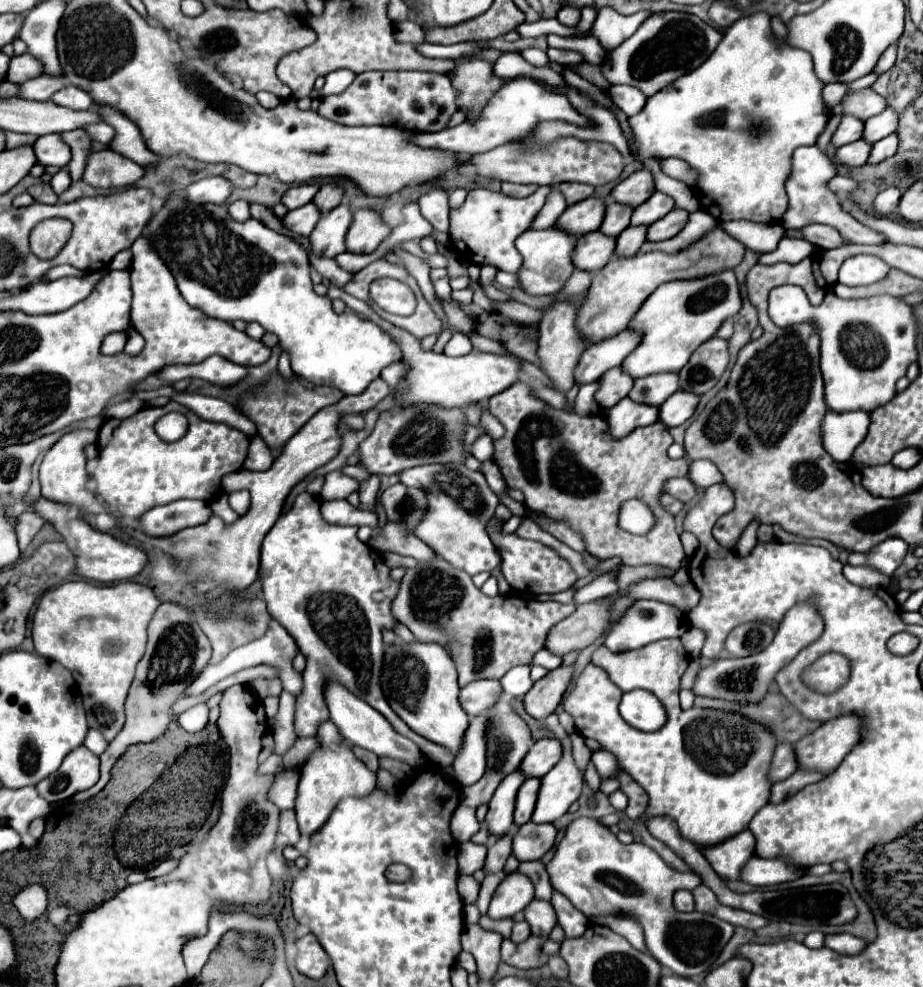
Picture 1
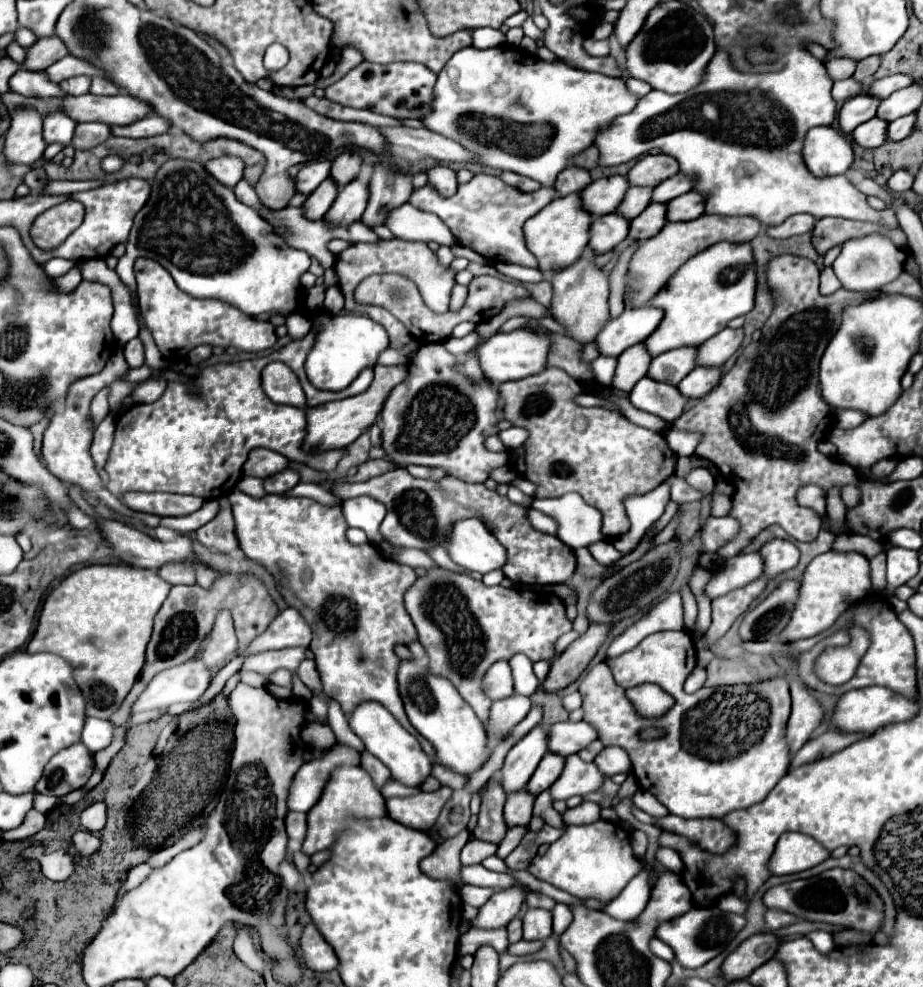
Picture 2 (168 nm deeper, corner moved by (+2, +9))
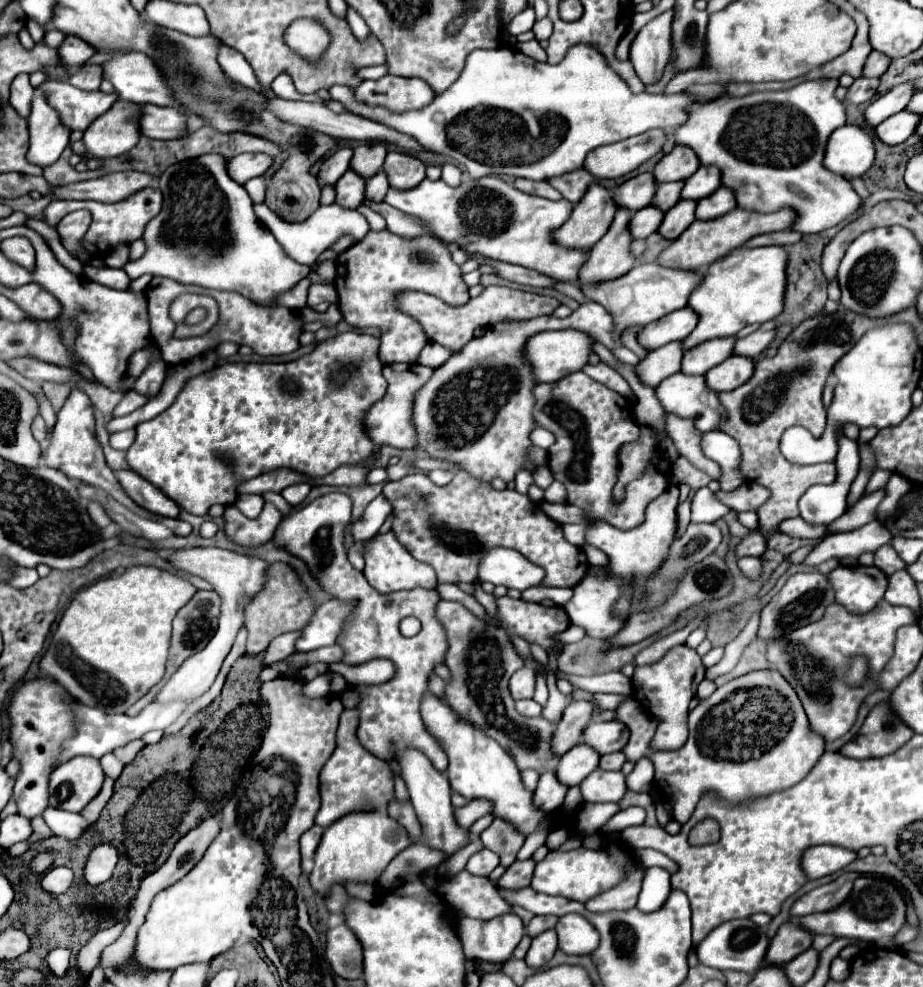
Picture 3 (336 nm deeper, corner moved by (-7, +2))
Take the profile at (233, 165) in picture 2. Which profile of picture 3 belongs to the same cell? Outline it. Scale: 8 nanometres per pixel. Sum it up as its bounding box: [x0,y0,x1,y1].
[229,153,273,181]

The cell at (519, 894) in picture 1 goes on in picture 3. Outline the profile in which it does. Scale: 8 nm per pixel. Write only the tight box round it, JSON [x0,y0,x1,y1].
[459,913,523,963]

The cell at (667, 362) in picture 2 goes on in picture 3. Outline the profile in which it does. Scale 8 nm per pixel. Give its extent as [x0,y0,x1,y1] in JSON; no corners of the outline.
[681,337,737,375]

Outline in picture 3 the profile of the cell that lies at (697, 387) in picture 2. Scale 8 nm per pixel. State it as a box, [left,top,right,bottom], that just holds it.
[705,355,755,393]

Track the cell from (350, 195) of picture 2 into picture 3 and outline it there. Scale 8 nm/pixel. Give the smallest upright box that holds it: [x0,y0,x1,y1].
[367,171,389,201]

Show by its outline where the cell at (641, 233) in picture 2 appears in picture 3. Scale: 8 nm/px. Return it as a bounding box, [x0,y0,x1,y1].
[659,199,697,239]

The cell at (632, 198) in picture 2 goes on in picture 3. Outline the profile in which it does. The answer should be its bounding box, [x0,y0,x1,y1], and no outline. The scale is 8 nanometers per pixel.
[653,181,683,211]

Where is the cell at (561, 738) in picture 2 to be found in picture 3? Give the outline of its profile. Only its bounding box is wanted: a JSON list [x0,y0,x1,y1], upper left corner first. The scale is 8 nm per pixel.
[583,721,629,755]

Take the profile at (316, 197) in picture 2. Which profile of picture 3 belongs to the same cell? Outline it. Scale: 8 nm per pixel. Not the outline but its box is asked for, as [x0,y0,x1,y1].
[335,169,367,209]

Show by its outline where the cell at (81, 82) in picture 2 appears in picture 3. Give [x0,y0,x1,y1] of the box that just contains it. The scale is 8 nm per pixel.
[69,65,103,91]

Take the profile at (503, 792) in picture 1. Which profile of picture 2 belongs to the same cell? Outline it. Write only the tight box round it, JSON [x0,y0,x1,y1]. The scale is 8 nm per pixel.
[502,726,546,794]

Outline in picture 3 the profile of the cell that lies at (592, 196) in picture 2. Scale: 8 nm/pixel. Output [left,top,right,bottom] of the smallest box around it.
[615,173,657,211]

